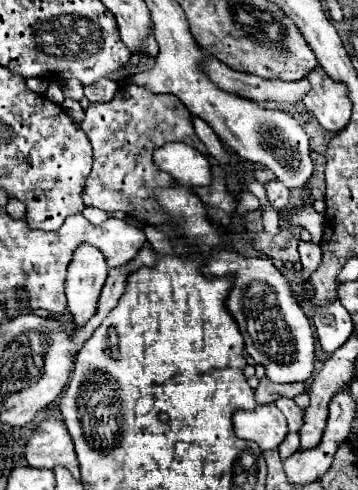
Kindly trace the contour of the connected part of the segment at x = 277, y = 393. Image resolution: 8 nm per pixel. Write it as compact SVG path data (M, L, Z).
M261 378L259 386L255 390L255 400L257 400L257 404L271 404L281 396L295 398L301 392L305 392L305 384L299 384L299 382L295 382L295 384L275 384L269 378Z

